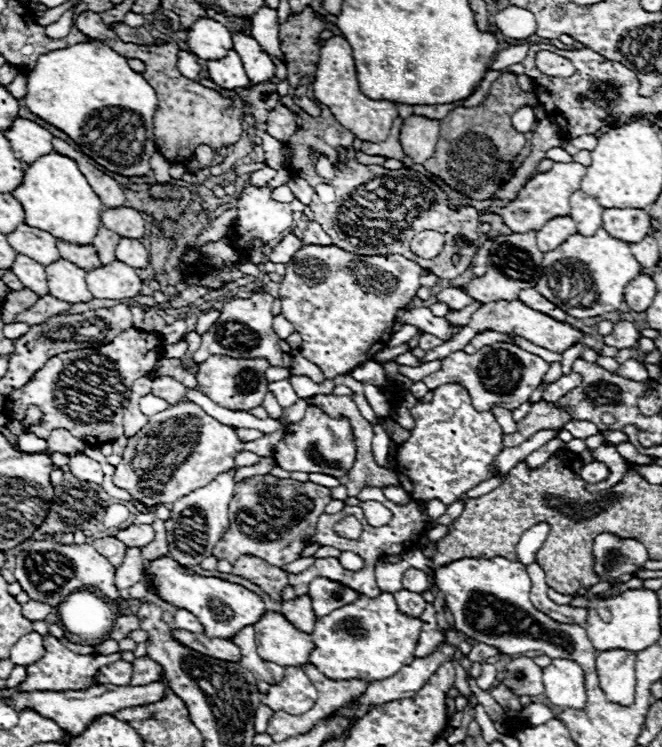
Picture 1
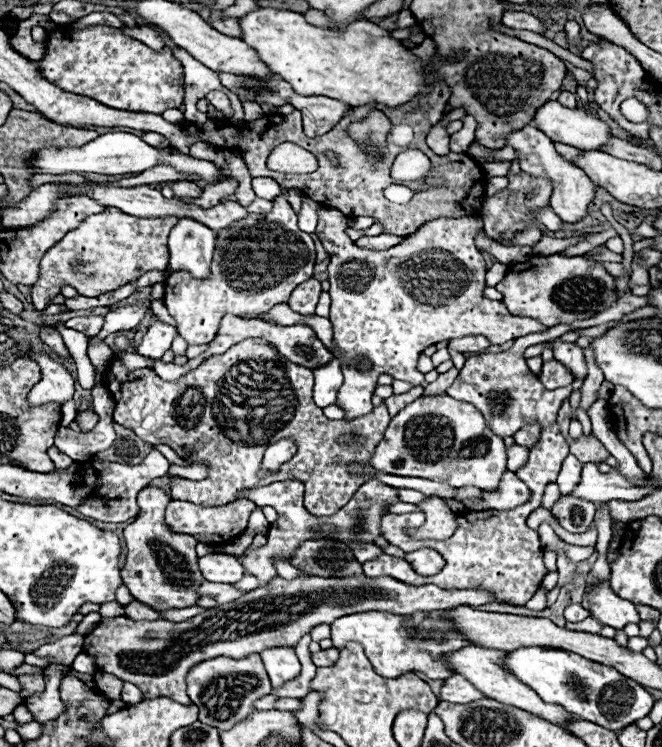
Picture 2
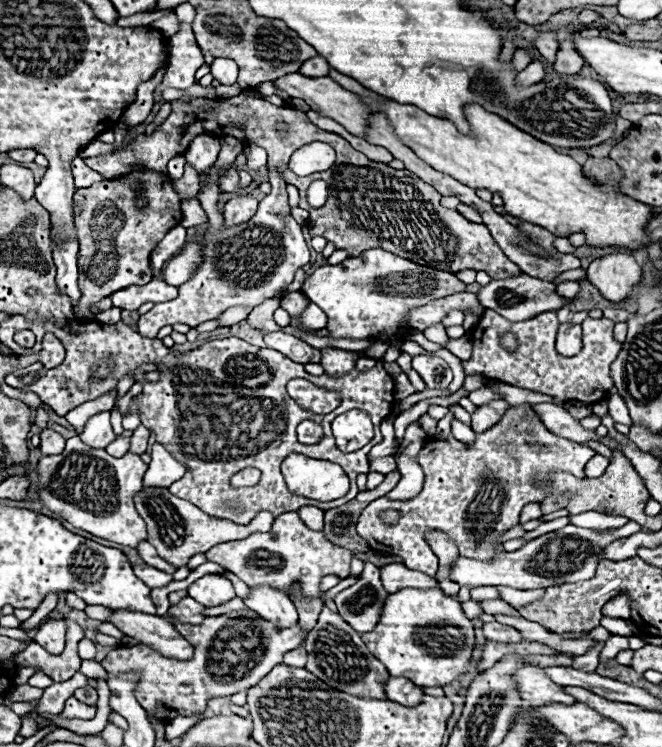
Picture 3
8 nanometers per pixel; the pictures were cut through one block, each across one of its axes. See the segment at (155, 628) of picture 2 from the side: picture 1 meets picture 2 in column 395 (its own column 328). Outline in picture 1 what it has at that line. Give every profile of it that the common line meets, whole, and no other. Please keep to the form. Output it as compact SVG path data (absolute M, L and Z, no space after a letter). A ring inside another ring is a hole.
M328 578L312 580L308 596L312 600L312 608L314 608L314 614L318 618L360 598L360 594L356 594L356 590L344 586L336 580L328 580Z

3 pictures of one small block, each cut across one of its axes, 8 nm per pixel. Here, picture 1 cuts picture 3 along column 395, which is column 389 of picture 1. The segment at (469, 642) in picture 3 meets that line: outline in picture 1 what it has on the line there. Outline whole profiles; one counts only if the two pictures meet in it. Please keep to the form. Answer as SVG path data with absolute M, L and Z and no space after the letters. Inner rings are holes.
M382 592L376 598L360 596L356 602L316 620L312 632L316 648L310 652L308 660L332 680L384 680L414 660L420 626L422 622L418 618L410 618L398 612L390 592Z

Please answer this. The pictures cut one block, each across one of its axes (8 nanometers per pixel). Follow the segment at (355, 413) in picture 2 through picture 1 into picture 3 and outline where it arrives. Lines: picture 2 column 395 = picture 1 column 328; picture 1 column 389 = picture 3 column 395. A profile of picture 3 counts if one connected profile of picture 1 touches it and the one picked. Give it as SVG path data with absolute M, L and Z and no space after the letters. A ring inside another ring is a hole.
M370 248L356 258L346 258L336 266L320 266L310 274L302 286L302 292L310 302L318 304L328 316L328 338L350 338L350 340L404 340L410 332L406 316L412 308L436 300L436 294L464 292L466 284L452 272L434 270L420 266L406 258L394 256L382 248Z

